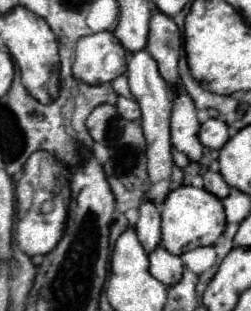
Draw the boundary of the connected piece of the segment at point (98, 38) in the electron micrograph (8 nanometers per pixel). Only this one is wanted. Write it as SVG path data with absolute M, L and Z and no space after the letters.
M98 32L78 40L74 78L86 84L112 82L126 72L126 50L112 32Z

